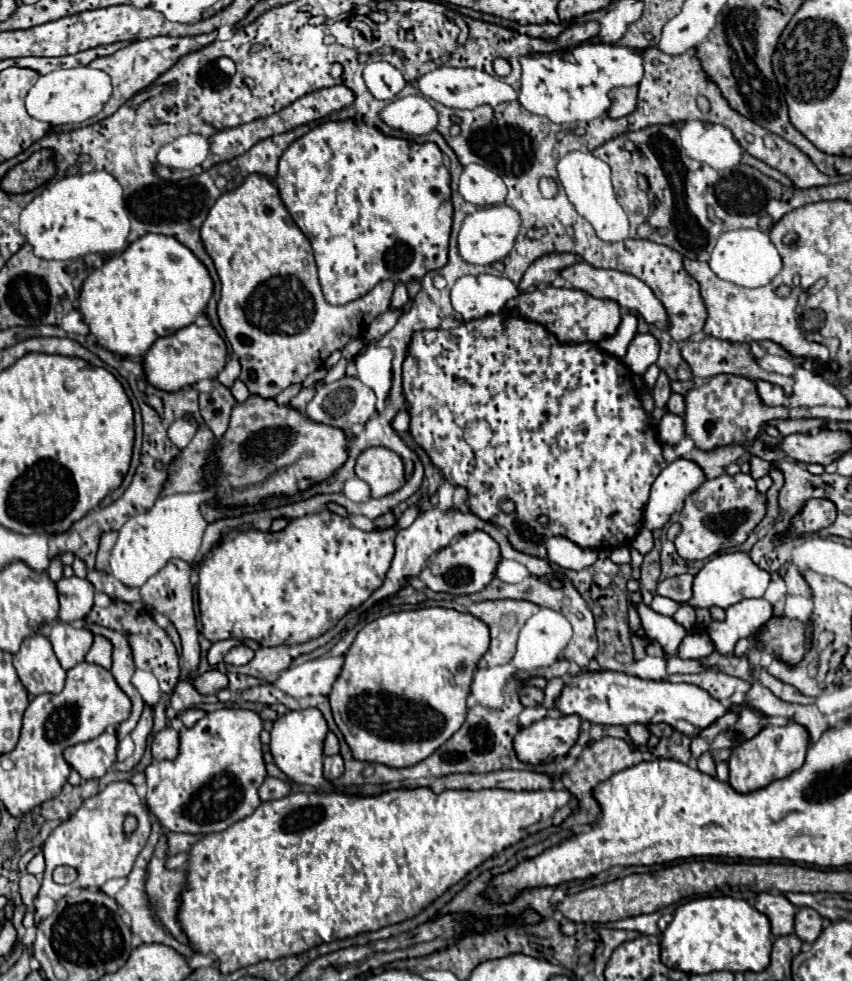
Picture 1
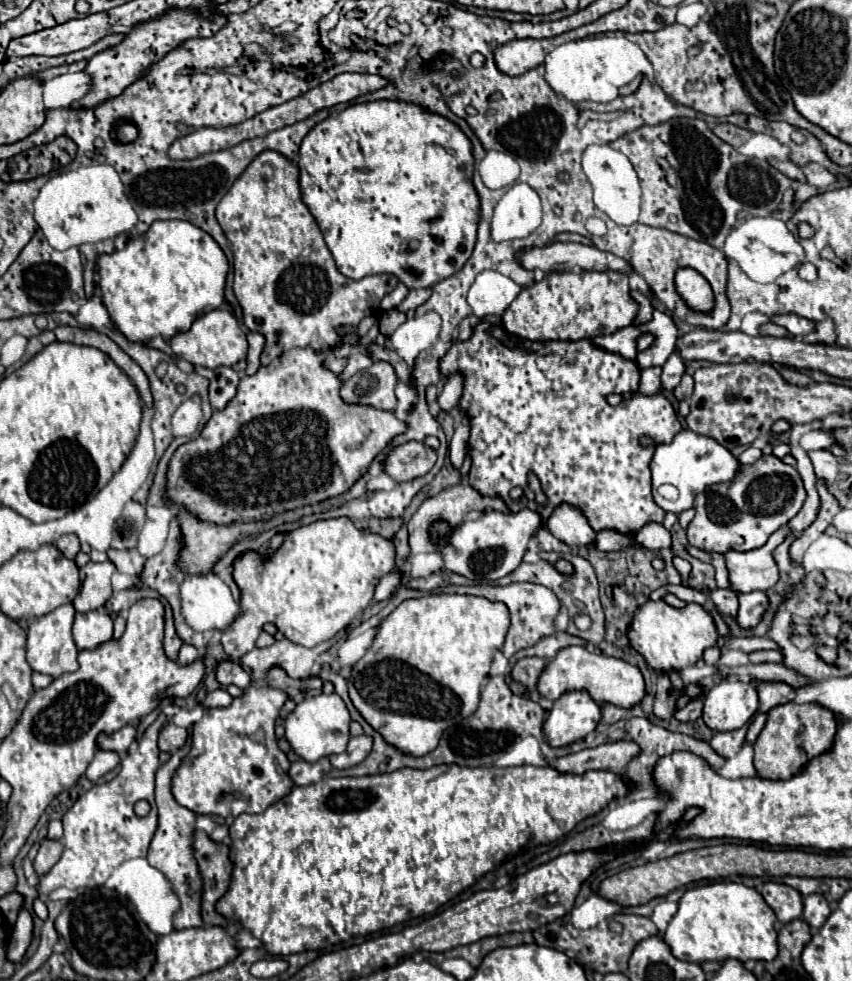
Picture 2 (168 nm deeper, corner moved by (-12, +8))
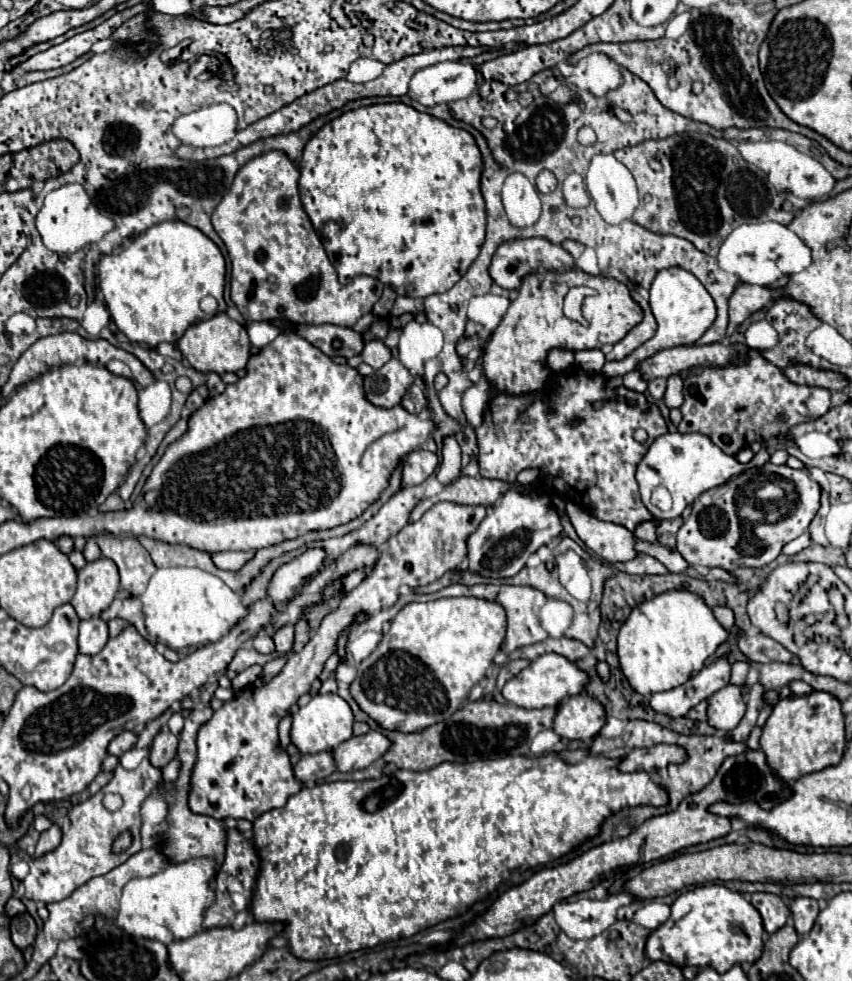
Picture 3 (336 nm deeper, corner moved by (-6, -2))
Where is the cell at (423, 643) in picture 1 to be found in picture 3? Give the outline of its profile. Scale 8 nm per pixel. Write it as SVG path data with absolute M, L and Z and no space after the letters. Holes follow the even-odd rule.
M448 597L428 603L408 603L390 623L378 647L358 665L358 675L350 693L372 719L384 729L420 731L422 727L446 721L470 689L486 675L506 635L506 613L500 603L478 597Z

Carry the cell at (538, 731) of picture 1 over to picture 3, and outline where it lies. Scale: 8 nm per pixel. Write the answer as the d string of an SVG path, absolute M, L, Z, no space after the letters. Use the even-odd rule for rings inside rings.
M588 693L570 697L568 703L558 707L554 731L564 739L594 739L606 723L604 705Z

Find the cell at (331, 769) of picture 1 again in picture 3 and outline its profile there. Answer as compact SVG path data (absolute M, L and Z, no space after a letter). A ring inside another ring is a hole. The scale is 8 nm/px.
M370 731L360 737L350 737L346 743L340 743L334 749L334 759L338 763L338 771L358 771L380 759L392 741L380 731Z

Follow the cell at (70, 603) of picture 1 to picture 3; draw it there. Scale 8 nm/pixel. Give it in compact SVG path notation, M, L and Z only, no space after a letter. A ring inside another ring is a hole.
M100 557L86 563L78 571L78 589L72 597L72 605L80 619L100 615L114 601L118 593L118 567L112 559Z

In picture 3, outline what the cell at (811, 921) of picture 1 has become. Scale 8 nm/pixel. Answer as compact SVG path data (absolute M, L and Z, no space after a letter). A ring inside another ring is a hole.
M796 897L790 905L790 913L794 919L794 929L800 935L806 935L806 931L810 931L810 927L814 925L814 919L818 917L818 903L816 899L810 897Z

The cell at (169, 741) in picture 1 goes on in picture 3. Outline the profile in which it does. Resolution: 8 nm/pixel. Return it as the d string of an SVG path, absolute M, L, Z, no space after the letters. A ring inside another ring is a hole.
M160 731L150 747L150 763L158 769L166 767L174 759L176 749L178 749L178 737L172 735L170 731Z

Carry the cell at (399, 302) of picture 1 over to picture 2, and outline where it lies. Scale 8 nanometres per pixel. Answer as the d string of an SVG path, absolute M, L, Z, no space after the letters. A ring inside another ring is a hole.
M398 283L398 287L396 287L392 293L388 293L388 297L384 297L384 301L380 303L382 311L396 309L396 307L398 307L406 297L408 297L408 293L410 293L410 289L408 289L404 283Z

